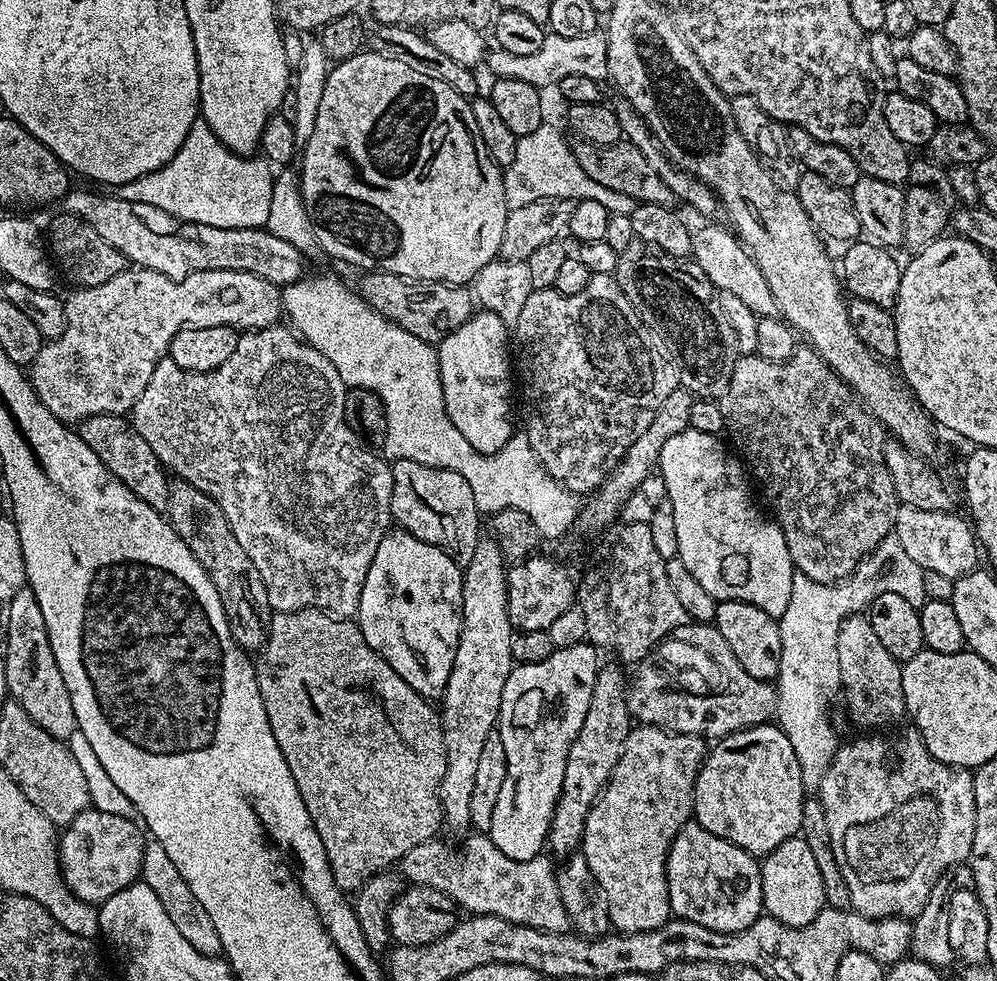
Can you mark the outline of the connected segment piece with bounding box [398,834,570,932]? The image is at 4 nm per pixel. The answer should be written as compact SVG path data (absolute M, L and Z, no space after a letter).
M468 834L461 848L451 848L440 838L414 846L398 865L398 871L409 885L421 884L442 890L465 913L497 916L506 922L530 926L543 932L569 931L566 906L558 895L556 868L544 854L528 861L515 861L498 850L488 834Z

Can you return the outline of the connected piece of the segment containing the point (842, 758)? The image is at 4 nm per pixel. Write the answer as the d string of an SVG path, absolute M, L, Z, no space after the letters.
M907 727L901 732L884 730L879 734L860 734L857 740L852 740L849 744L841 743L837 747L834 758L830 762L818 789L818 799L826 810L826 823L830 826L830 842L834 846L834 858L838 858L838 866L842 870L842 878L846 878L846 886L850 886L852 908L861 912L863 916L869 916L875 920L887 916L915 918L926 906L938 878L948 868L963 865L971 857L974 846L976 807L974 806L973 773L966 768L952 768L948 764L938 762L926 750L924 740L915 727Z

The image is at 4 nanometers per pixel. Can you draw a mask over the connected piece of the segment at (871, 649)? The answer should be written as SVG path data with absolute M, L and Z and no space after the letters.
M867 615L847 616L838 630L838 670L842 700L848 703L848 716L860 730L884 730L895 720L905 719L902 694L902 664L882 646Z

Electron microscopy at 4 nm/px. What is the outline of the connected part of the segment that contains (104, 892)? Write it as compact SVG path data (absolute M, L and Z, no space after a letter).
M92 806L75 816L59 833L60 875L77 898L99 906L118 894L118 890L137 883L146 836L141 825L135 819L132 820L116 812L99 812L96 806Z

